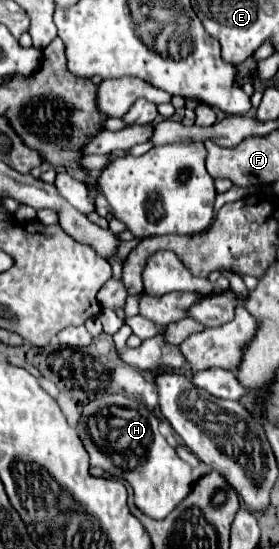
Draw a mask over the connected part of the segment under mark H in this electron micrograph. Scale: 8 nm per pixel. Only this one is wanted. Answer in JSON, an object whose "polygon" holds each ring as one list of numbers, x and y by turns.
{"polygon":[[124,394,94,398,84,406,76,430,90,454,90,466,98,466,126,480,134,490,136,508,146,516,162,520,192,490,190,466,160,436,158,418,140,400]]}

